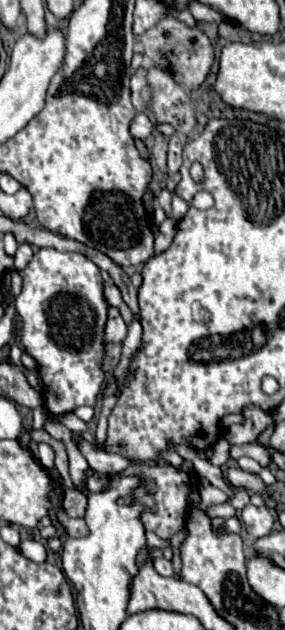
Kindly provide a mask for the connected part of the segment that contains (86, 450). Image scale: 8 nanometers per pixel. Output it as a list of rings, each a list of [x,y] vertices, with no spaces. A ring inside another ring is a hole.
[[[76,434],[76,444],[78,444],[80,454],[88,460],[88,466],[98,474],[112,476],[112,474],[116,474],[128,466],[128,458],[114,454],[114,452],[106,452],[106,450],[96,450],[80,434]]]

